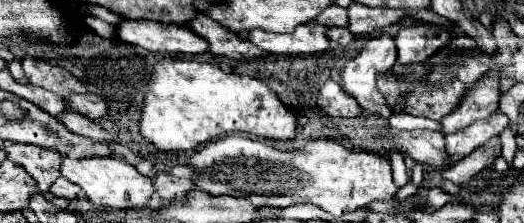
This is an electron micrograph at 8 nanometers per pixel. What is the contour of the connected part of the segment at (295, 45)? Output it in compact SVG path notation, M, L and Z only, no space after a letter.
M309 21L297 25L293 33L269 33L263 29L249 31L249 43L273 55L311 55L329 49L329 39L325 37L323 25Z

